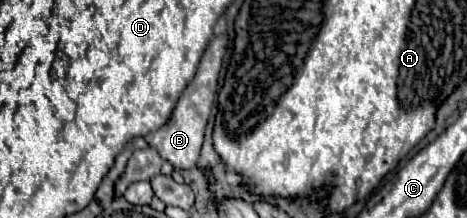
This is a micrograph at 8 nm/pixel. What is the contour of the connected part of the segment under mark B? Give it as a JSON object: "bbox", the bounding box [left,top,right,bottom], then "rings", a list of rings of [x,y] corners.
{"bbox":[143,35,227,169],"rings":[[[227,35],[215,37],[211,41],[211,45],[207,47],[207,51],[203,53],[197,73],[191,79],[191,83],[187,85],[187,89],[181,93],[169,121],[159,127],[153,133],[147,133],[143,139],[149,143],[149,147],[157,149],[157,153],[169,161],[175,169],[193,169],[201,151],[201,143],[203,143],[203,135],[205,135],[205,125],[209,121],[211,115],[211,105],[217,93],[217,81],[219,81],[219,69],[221,69],[221,61],[225,55],[225,45],[227,45]]]}

